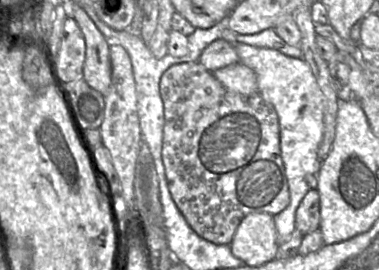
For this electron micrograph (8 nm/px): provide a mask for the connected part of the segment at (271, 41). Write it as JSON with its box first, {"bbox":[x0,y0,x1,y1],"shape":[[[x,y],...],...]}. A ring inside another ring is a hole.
{"bbox":[222,28,303,58],"shape":[[[228,28],[222,33],[222,39],[229,43],[241,43],[259,48],[275,49],[284,55],[293,58],[303,57],[300,47],[294,47],[287,44],[277,35],[274,28],[269,28],[256,34],[247,35],[235,33]]]}

